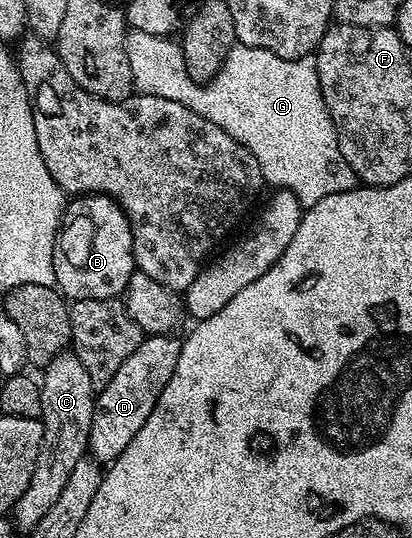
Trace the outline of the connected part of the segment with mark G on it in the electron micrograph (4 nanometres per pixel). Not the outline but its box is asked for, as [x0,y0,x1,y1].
[125,29,358,207]

